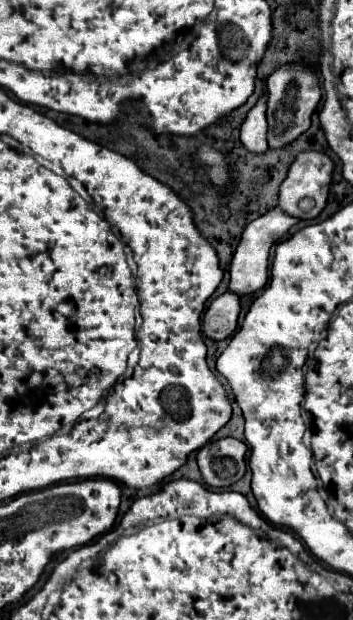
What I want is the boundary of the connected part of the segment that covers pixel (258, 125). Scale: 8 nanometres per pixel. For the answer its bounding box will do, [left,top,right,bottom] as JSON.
[241,94,269,152]

